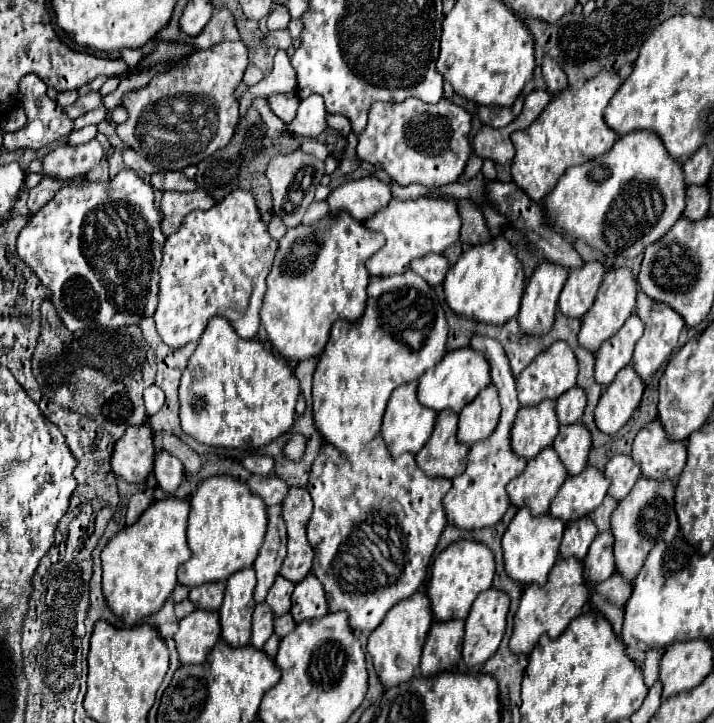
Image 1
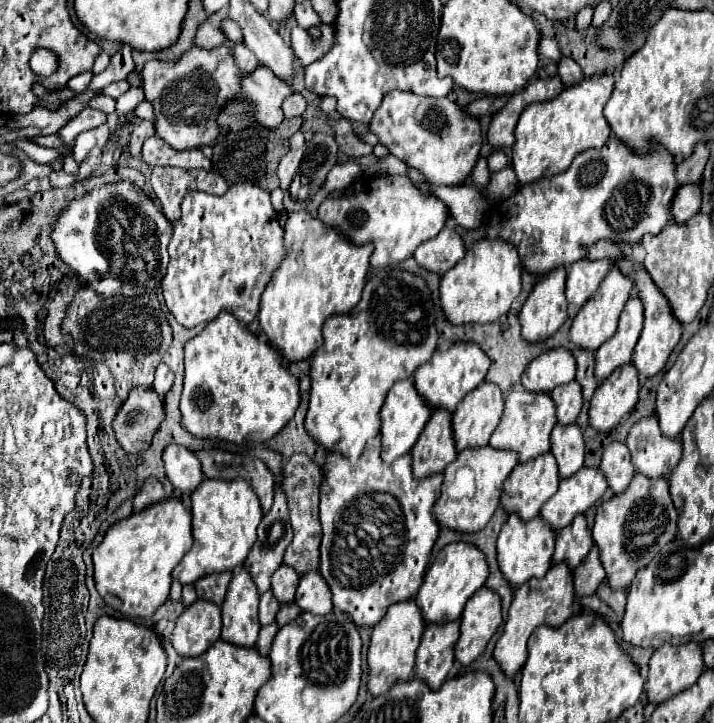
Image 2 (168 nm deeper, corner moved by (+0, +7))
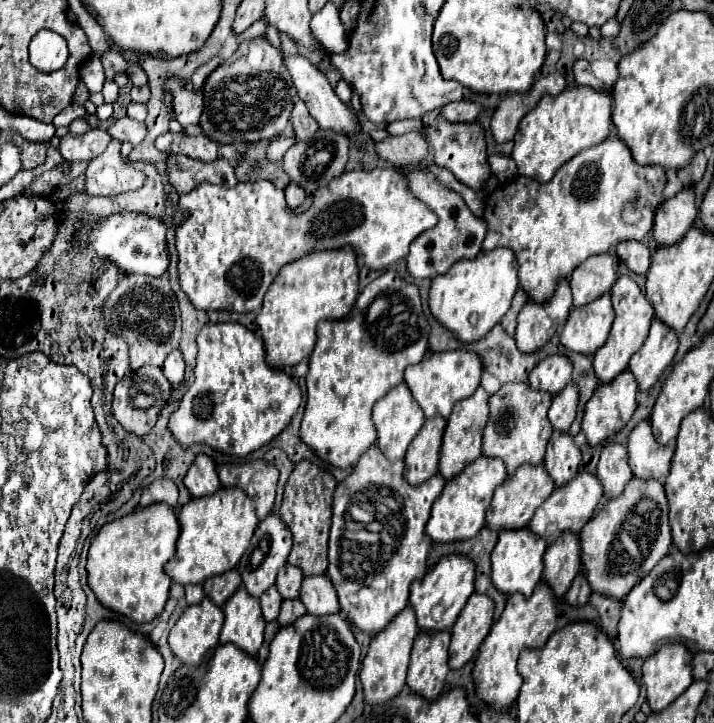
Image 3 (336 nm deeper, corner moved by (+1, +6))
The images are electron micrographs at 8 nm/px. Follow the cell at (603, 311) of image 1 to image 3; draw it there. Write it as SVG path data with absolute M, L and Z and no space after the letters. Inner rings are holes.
M606 292L588 306L572 308L572 314L568 316L560 332L560 342L568 350L592 356L606 342L612 320L614 308L610 302L610 294Z

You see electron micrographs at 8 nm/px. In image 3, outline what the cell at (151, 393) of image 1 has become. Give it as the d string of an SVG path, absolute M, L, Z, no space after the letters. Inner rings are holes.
M172 350L172 352L168 354L168 358L166 358L162 370L164 370L164 374L168 376L168 380L172 382L174 388L184 380L184 368L186 368L186 366L184 366L184 358L182 358L180 350Z

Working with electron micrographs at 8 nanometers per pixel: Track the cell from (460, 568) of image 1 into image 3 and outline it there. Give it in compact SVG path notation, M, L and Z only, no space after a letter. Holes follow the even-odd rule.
M450 554L442 558L430 572L426 572L424 578L414 580L410 586L410 606L416 612L416 620L422 632L436 632L436 630L448 630L456 622L460 610L468 602L468 598L474 592L474 564L464 558Z

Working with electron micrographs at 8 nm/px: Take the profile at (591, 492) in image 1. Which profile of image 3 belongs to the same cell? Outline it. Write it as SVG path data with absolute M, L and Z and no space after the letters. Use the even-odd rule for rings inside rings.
M580 472L580 474L576 474L576 478L572 478L572 482L554 488L550 498L532 516L528 528L534 534L540 534L548 544L556 542L556 536L560 536L562 532L578 534L582 530L582 526L592 518L594 508L598 506L600 498L602 498L602 484L600 484L600 480L594 474Z

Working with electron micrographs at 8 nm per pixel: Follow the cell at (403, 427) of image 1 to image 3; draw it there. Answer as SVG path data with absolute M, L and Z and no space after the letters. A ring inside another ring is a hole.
M402 382L396 388L392 388L392 392L388 392L382 400L378 400L374 404L374 412L372 412L372 422L378 430L378 448L382 450L382 454L394 462L394 460L402 460L406 454L408 444L412 442L412 438L418 434L418 430L424 424L424 414L420 410L420 406L416 404L416 400L412 398L408 386Z

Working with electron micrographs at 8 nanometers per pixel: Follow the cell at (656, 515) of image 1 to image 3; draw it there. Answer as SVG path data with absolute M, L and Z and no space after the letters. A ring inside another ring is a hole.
M632 478L624 492L608 500L606 506L582 528L582 572L596 594L624 600L628 590L648 574L672 544L668 526L668 502L664 486L656 480Z

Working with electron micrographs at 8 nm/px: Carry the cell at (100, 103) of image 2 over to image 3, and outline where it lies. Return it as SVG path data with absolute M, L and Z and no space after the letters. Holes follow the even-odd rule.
M106 80L104 88L102 88L102 96L104 96L104 102L116 102L120 96L118 84L114 80Z

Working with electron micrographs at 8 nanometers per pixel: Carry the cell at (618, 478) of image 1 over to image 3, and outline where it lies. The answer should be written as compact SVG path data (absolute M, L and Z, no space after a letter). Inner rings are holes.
M608 442L600 454L596 476L604 486L606 498L616 498L622 494L626 482L632 478L632 470L628 466L626 446L618 442Z

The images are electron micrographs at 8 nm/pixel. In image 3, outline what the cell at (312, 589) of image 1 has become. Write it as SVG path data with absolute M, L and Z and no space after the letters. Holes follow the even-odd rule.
M306 576L302 582L300 600L314 616L336 614L340 610L336 590L328 576Z

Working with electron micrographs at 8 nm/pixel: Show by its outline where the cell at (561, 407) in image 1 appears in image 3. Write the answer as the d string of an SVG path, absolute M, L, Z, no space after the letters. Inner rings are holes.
M570 382L560 394L552 398L552 406L548 410L548 420L552 428L568 432L570 424L576 418L576 406L578 406L578 388Z

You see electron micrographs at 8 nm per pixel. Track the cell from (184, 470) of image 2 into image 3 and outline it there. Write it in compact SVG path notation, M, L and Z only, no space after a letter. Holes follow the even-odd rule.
M198 454L184 478L184 484L192 496L206 496L206 494L214 494L216 490L220 490L222 486L216 474L214 460L206 454Z

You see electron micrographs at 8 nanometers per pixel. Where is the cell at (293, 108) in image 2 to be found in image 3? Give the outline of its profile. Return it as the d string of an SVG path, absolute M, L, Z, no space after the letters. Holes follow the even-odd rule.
M296 100L294 104L294 110L292 110L292 116L290 116L290 122L294 126L294 136L296 140L308 140L316 134L316 130L320 128L318 122L308 114L308 108L304 106L302 100Z

